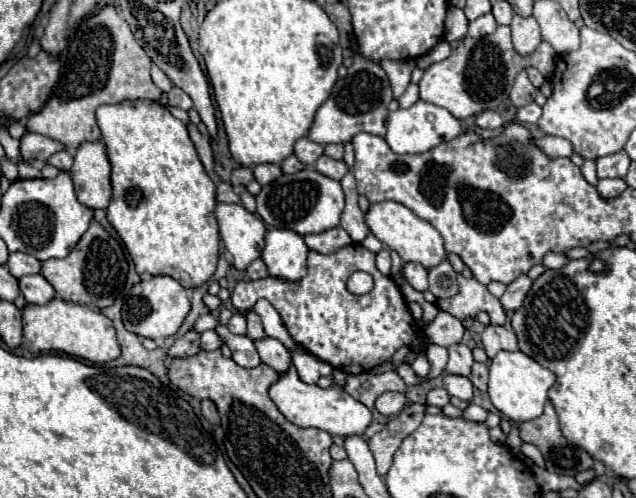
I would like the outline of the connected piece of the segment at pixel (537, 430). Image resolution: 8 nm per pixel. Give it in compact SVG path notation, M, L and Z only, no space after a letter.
M546 402L542 416L522 422L518 428L520 438L542 452L548 472L574 476L576 472L592 466L592 456L562 436L552 402Z

